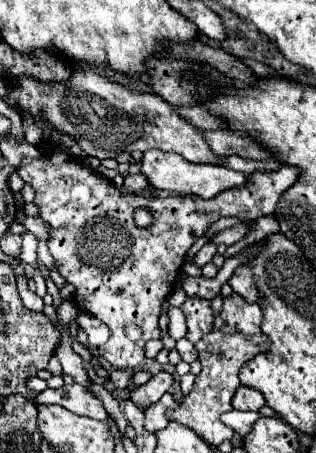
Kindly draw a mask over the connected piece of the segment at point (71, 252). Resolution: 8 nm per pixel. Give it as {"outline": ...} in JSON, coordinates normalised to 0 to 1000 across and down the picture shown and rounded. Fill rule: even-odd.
{"outline":[[[108,351],[95,364],[57,373],[63,391],[95,404],[114,422],[108,448],[120,448],[127,479],[158,497],[152,554],[171,567],[171,581],[203,611],[203,620],[241,634],[234,669],[329,709],[354,740],[329,766],[310,766],[316,788],[329,788],[367,815],[424,815],[456,797],[456,762],[475,748],[506,748],[500,704],[513,691],[513,669],[544,647],[557,616],[570,611],[589,554],[633,528],[652,506],[703,483],[703,479],[759,479],[778,488],[816,483],[829,475],[861,475],[886,430],[937,404],[943,373],[918,364],[892,364],[873,377],[804,377],[797,400],[785,408],[759,408],[759,417],[715,417],[709,426],[639,439],[608,430],[538,430],[538,435],[481,435],[462,439],[449,430],[386,430],[342,395],[310,391],[291,373],[259,369],[247,355],[209,355],[190,364],[165,364],[152,351]],[[468,461],[487,479],[475,506],[449,506],[424,492],[424,466]]]}

